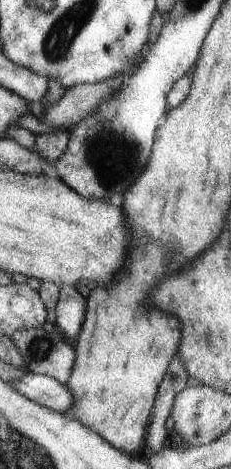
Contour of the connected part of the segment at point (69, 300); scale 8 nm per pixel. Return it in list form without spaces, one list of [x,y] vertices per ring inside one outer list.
[[[62,286],[54,309],[55,326],[67,339],[74,340],[79,335],[85,319],[86,299],[76,287]]]

